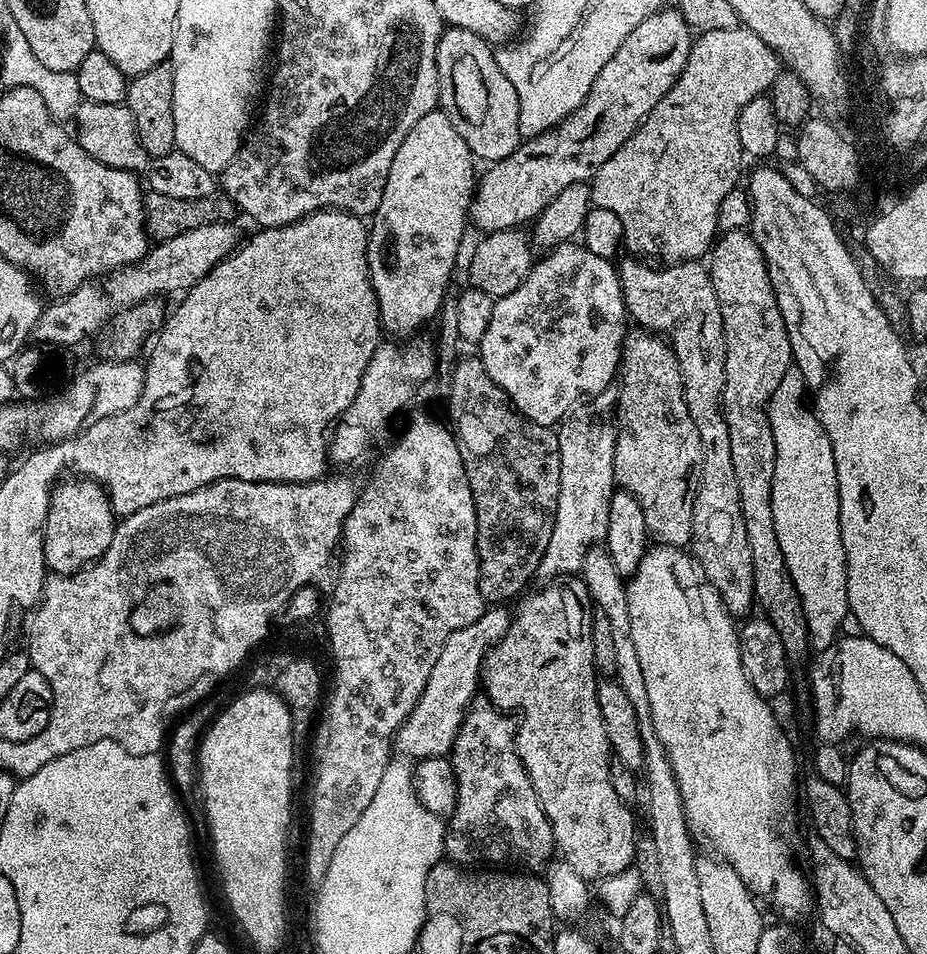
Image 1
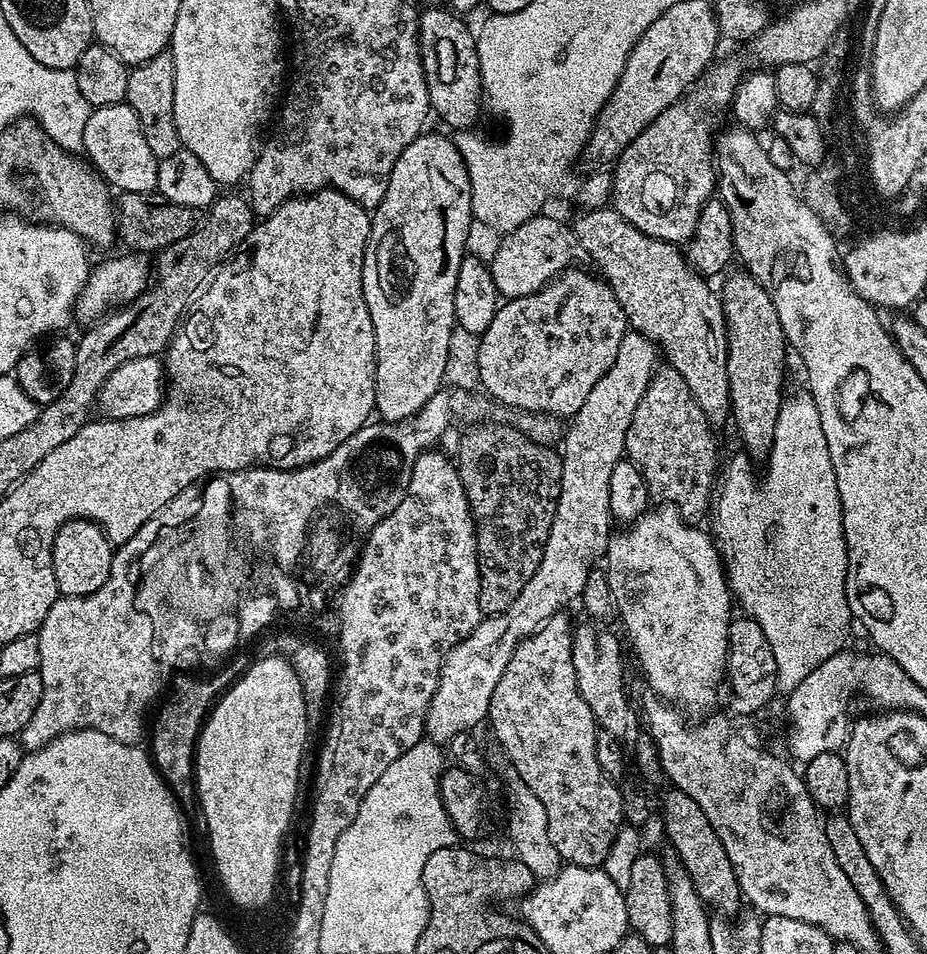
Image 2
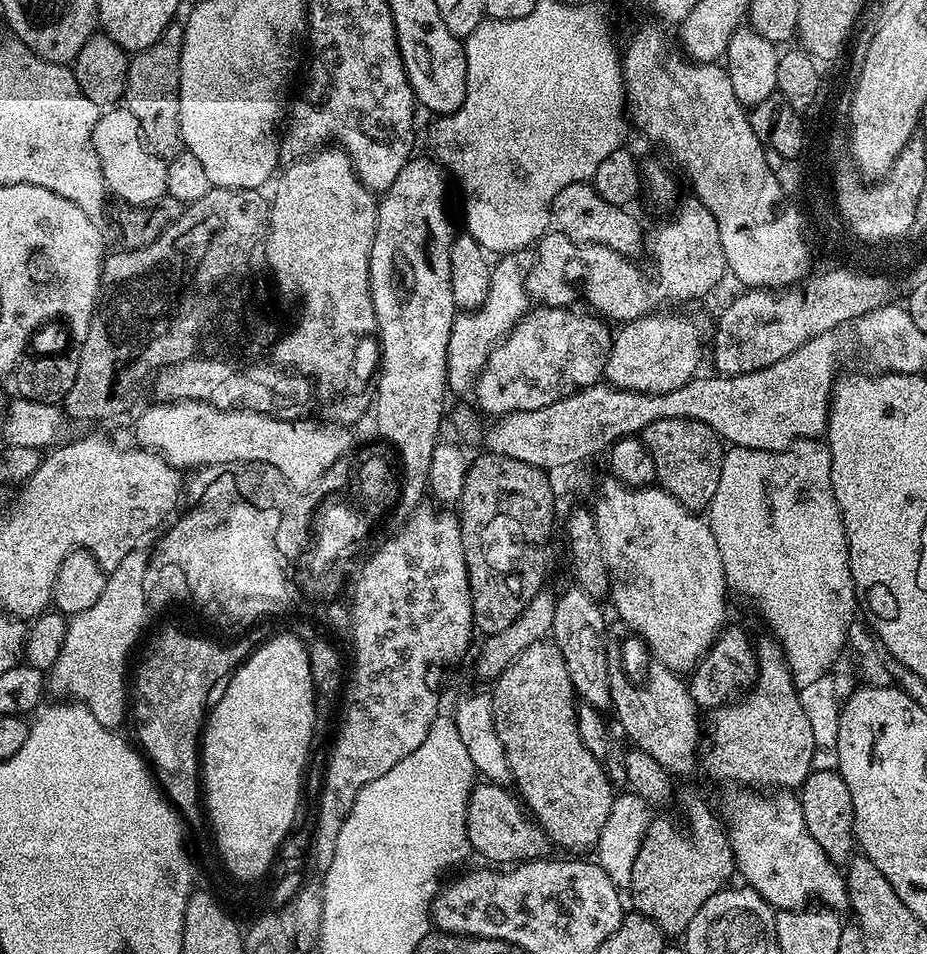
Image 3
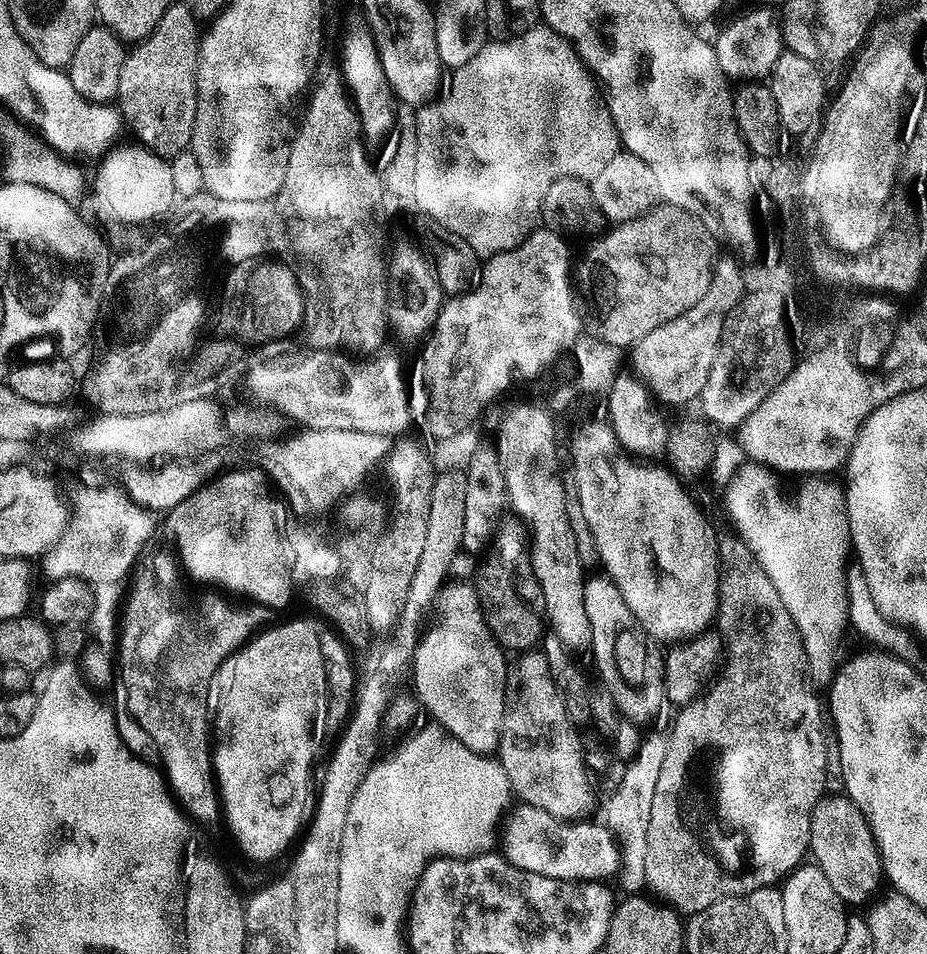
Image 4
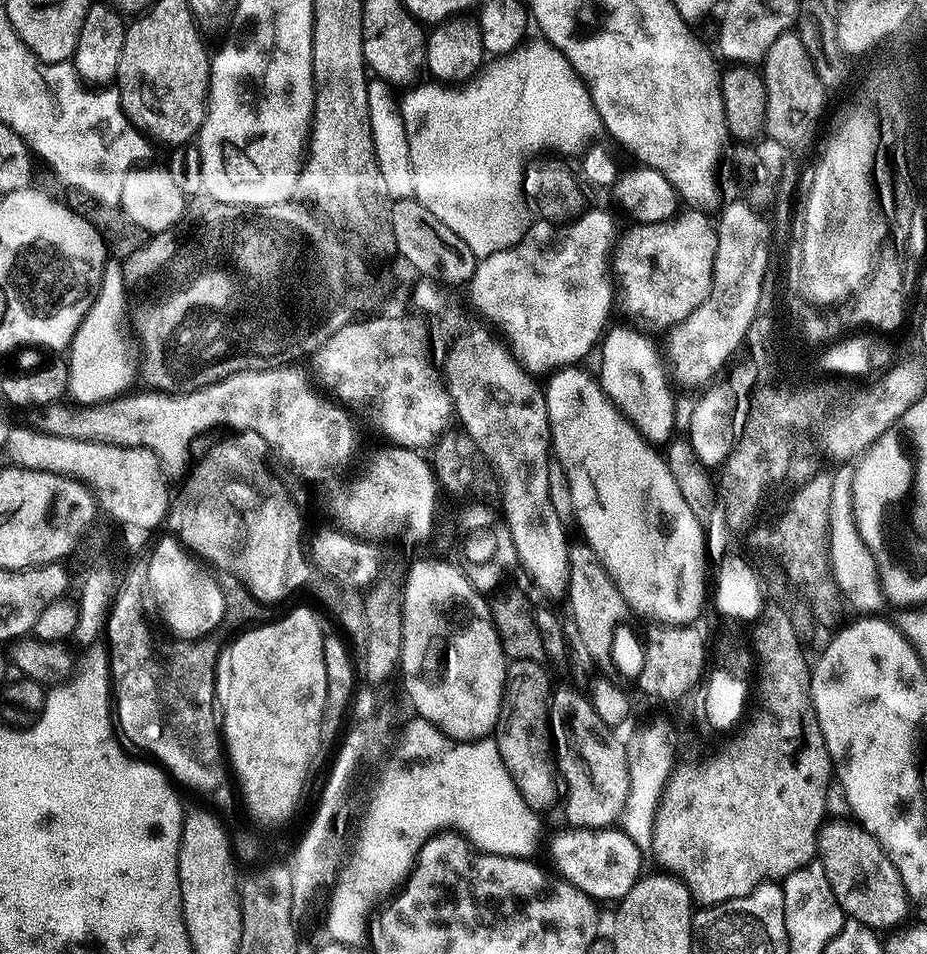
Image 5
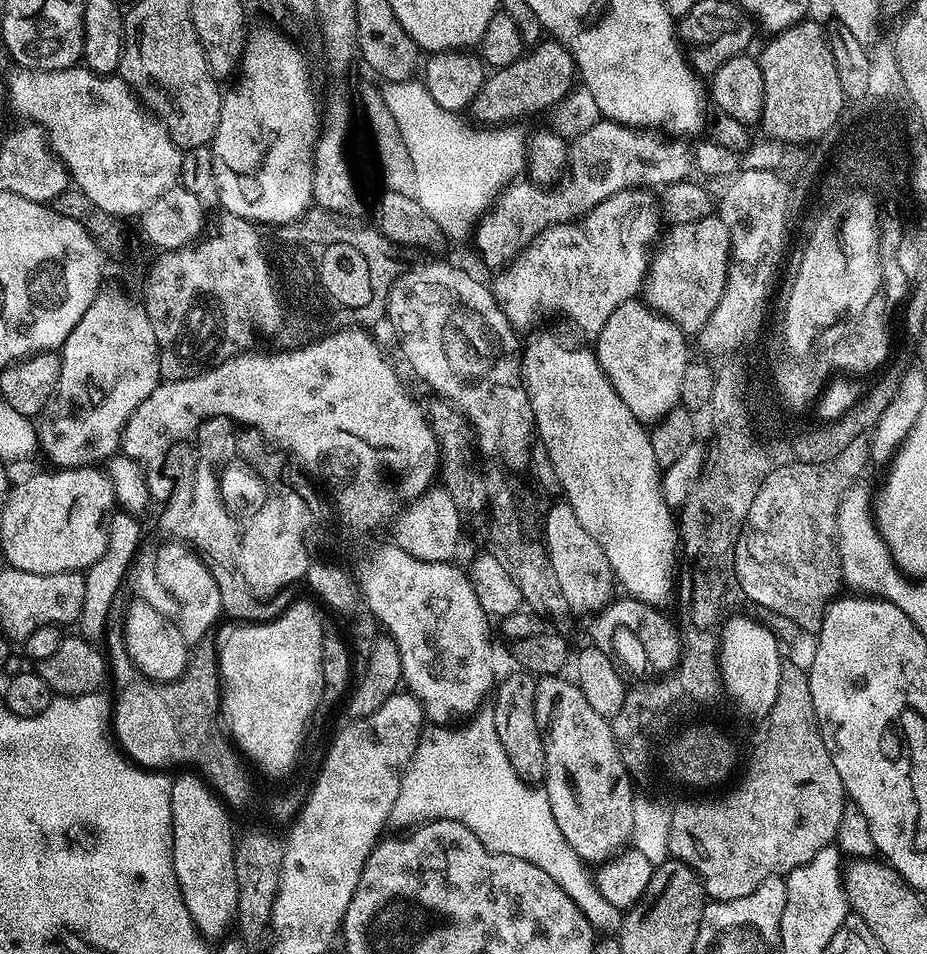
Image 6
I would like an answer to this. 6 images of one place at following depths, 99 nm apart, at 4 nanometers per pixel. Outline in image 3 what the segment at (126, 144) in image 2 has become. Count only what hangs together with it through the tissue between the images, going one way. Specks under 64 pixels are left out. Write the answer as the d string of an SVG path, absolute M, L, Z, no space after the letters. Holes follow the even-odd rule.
M127 106L107 109L98 118L93 128L92 142L101 162L105 186L113 197L116 195L124 200L120 202L128 206L152 206L165 199L168 165L148 149L138 126L138 118L130 114Z

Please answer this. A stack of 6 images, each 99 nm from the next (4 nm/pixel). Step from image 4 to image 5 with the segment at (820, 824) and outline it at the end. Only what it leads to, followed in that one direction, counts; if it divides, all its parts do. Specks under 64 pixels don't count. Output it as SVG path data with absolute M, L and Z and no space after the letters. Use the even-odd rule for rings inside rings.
M851 819L831 820L820 830L818 863L826 870L834 898L838 898L838 906L844 911L845 917L862 922L873 930L892 930L903 925L910 897L894 862L890 862L880 843L865 828Z

